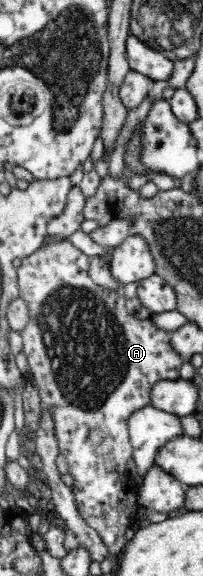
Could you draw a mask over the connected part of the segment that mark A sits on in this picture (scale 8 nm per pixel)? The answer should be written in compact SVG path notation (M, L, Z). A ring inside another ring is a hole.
M64 239L55 245L40 247L30 256L23 257L21 265L17 268L17 283L19 286L19 296L26 301L29 310L29 323L26 328L20 333L23 339L23 352L26 354L32 378L38 384L41 408L49 410L53 416L58 444L61 454L67 460L69 473L74 476L75 485L72 488L75 496L75 503L82 515L82 518L90 527L94 528L104 545L112 556L116 556L122 552L123 547L127 544L126 532L132 524L137 523L137 513L141 505L137 503L137 491L130 482L126 479L126 466L128 460L133 458L133 448L129 441L128 420L134 411L150 405L150 390L154 384L161 380L178 380L180 368L183 365L180 355L174 351L171 346L171 334L167 334L160 330L151 320L139 320L134 318L126 309L126 297L124 294L114 292L110 288L98 286L89 273L89 256L84 254L78 248L74 247L69 241Z

